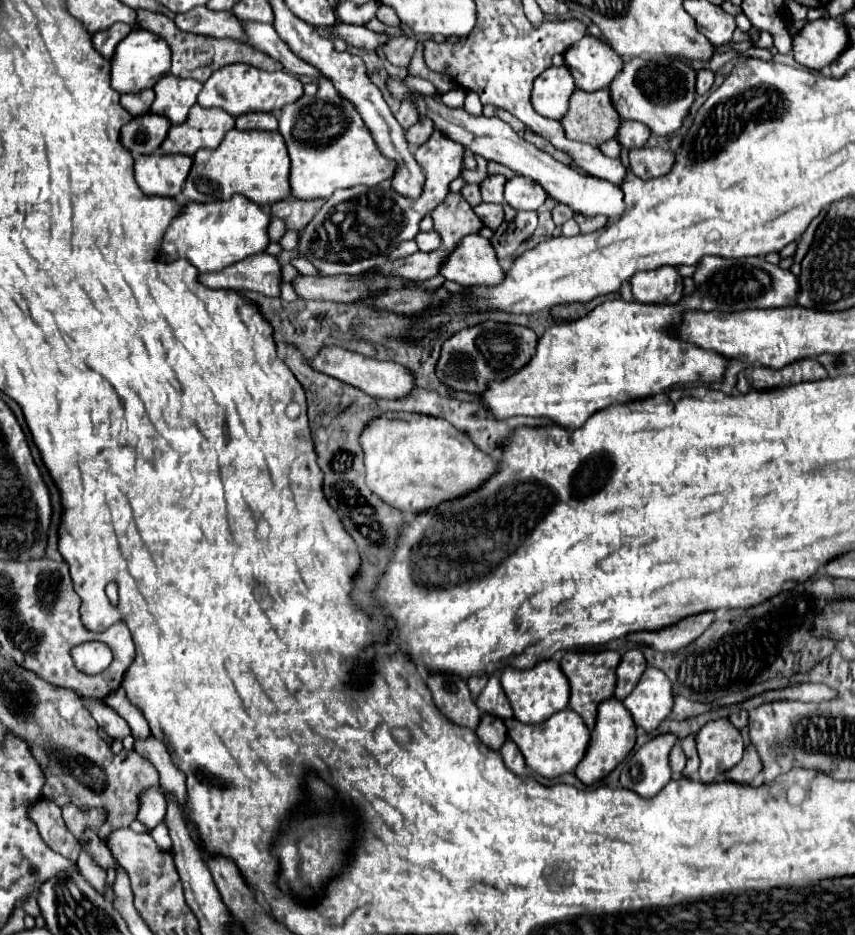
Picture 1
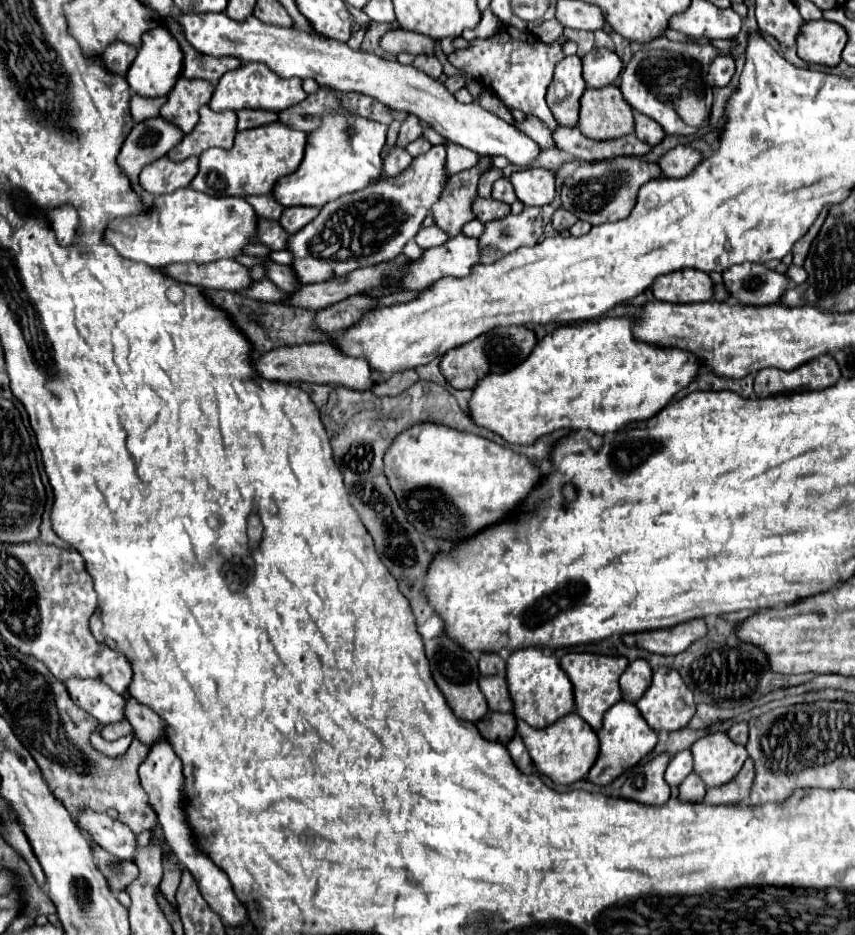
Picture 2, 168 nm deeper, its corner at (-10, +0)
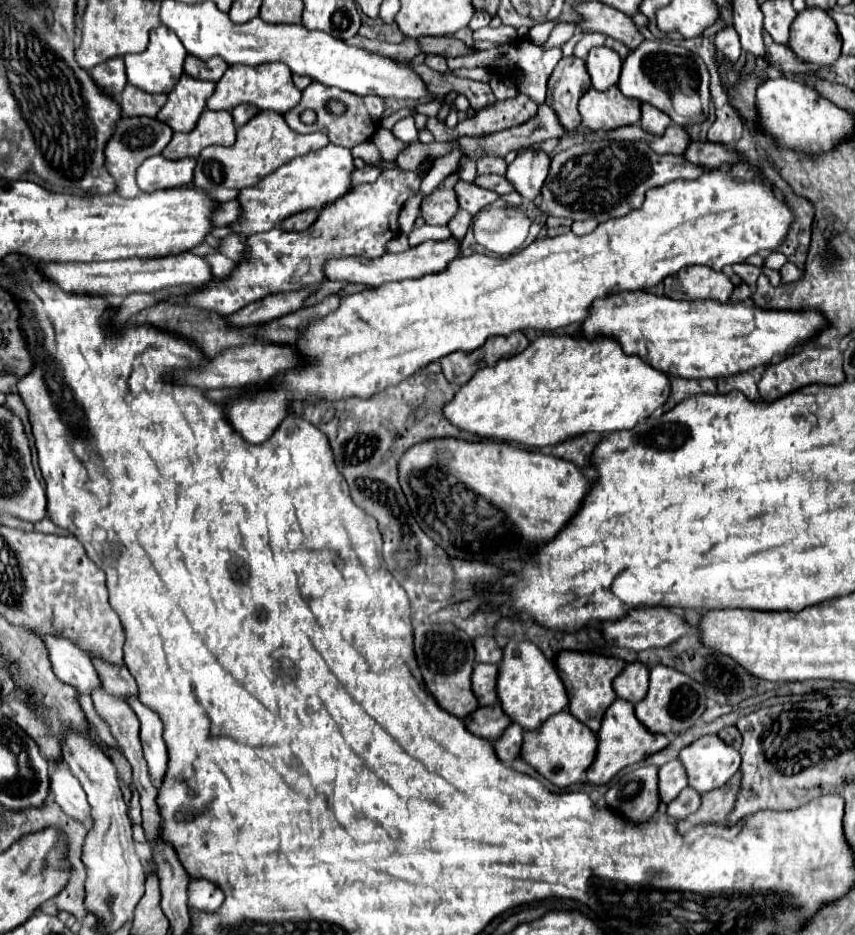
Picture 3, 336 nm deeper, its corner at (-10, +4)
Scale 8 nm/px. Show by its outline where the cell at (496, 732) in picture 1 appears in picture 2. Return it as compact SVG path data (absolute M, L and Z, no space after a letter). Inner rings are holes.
M486 713L478 723L482 737L488 741L498 741L502 745L510 743L510 737L516 733L516 717L512 713Z

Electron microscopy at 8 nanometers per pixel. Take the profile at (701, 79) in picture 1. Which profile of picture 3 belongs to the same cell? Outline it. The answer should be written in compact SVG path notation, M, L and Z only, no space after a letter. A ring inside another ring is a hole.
M724 27L716 33L714 37L714 45L718 49L718 53L722 53L728 61L736 61L742 47L740 47L740 39L738 39L738 33L732 29L732 27Z

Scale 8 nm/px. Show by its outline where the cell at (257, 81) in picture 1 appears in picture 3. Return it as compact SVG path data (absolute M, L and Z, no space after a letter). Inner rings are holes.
M266 63L266 65L256 65L256 67L246 67L246 65L230 65L222 79L216 83L214 95L206 101L206 107L212 111L232 111L236 105L250 103L256 105L258 109L268 109L284 115L286 111L294 109L300 101L302 93L296 89L292 81L292 71L284 63Z

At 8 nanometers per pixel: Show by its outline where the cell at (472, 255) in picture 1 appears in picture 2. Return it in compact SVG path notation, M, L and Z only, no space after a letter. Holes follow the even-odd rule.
M458 235L448 239L446 245L428 249L420 259L412 261L410 277L400 285L406 289L422 291L444 277L468 277L472 267L480 261L480 247L476 237Z

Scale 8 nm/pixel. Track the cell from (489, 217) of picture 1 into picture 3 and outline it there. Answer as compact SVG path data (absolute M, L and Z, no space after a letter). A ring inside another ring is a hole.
M458 181L454 189L456 189L456 195L458 195L460 209L468 211L470 215L476 215L482 207L486 207L492 201L498 199L498 193L486 191L482 187L478 187L474 183L466 183L466 181Z

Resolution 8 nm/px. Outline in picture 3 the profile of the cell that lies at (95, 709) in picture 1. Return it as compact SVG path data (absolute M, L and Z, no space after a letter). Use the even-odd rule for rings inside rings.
M42 635L42 641L50 653L52 669L60 681L88 695L92 689L102 687L98 681L98 673L94 673L94 665L90 665L90 657L86 657L80 647L56 635Z

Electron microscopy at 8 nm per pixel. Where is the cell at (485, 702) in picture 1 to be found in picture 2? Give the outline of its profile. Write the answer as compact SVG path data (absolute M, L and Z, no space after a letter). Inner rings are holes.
M490 675L490 677L480 677L480 691L484 693L488 707L492 711L502 711L510 713L514 709L514 703L508 693L508 683L504 675Z

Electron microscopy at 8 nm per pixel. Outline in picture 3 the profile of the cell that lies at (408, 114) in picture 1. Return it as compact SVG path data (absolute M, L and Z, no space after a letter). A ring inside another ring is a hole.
M366 165L364 169L354 169L352 171L350 189L354 189L358 183L372 183L380 173L382 173L382 169L380 167L372 167L372 165Z

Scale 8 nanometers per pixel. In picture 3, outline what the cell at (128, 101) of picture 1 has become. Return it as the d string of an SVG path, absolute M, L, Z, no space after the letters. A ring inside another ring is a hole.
M126 85L124 91L120 93L120 109L122 109L122 115L128 115L128 117L140 117L140 115L146 115L146 117L156 117L158 109L166 103L166 95L150 95L134 85Z

